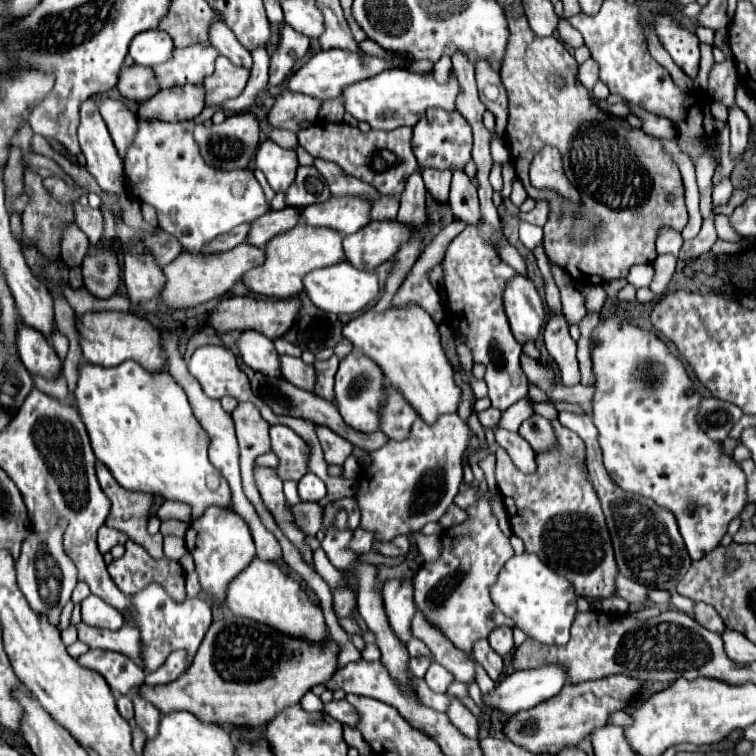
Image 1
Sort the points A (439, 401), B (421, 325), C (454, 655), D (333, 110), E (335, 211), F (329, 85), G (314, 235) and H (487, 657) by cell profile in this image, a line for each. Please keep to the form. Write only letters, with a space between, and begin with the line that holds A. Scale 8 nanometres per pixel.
A B
C
D
E
F
G
H

